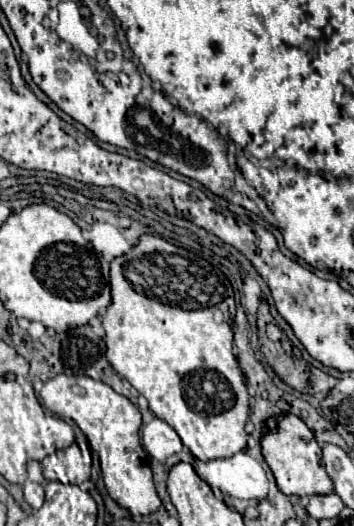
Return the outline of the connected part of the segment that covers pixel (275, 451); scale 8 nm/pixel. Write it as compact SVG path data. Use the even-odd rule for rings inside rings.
M288 413L288 415L280 415L276 419L268 421L268 435L262 437L262 453L266 463L270 465L278 489L284 495L330 495L332 493L332 479L328 477L324 463L320 459L320 445L314 437L314 433L306 427L306 423Z

